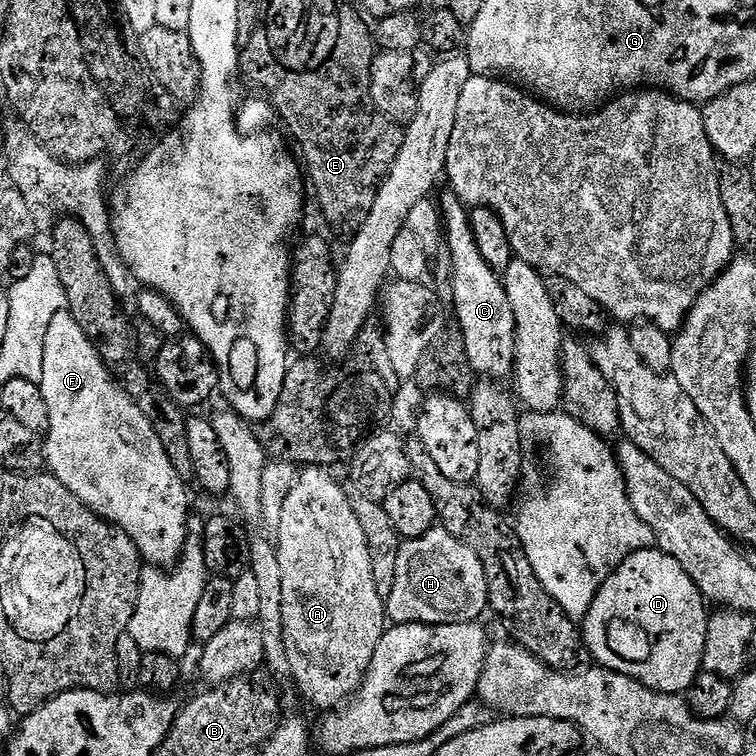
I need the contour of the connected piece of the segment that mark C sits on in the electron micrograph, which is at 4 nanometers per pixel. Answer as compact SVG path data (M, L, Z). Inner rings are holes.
M467 235L452 244L452 294L454 313L460 319L459 333L464 339L464 355L480 378L504 378L516 362L516 324L514 310L503 279L487 264L476 243Z

